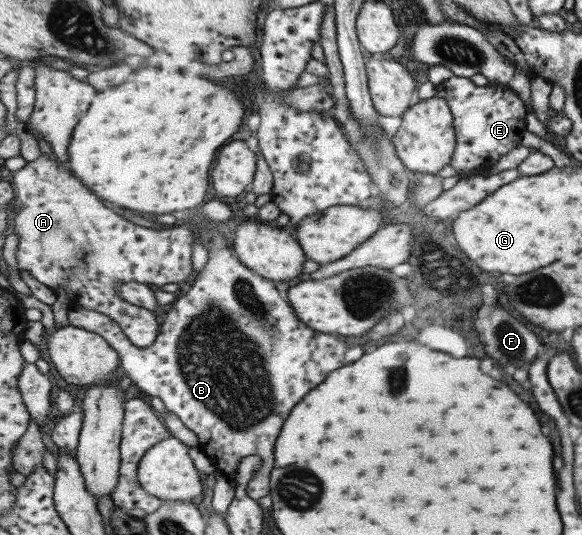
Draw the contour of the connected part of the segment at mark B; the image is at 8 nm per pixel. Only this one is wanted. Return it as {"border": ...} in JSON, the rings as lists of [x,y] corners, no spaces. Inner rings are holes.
{"border":[[[212,227],[212,230],[214,232],[210,234],[212,238],[208,246],[210,260],[206,270],[198,272],[190,290],[180,294],[172,308],[166,312],[160,334],[152,346],[134,346],[119,330],[115,320],[84,306],[70,303],[68,319],[72,325],[100,333],[120,353],[124,375],[145,394],[159,397],[165,408],[177,415],[197,435],[198,446],[217,470],[234,479],[238,476],[242,458],[254,455],[262,457],[262,468],[254,474],[246,488],[254,500],[260,500],[272,492],[270,476],[276,462],[276,442],[284,428],[284,420],[290,416],[290,408],[294,410],[294,404],[302,402],[310,390],[328,378],[330,372],[348,366],[348,344],[338,340],[336,335],[317,331],[304,323],[290,301],[282,300],[274,281],[242,264],[232,249],[228,248],[224,234],[218,232],[216,227]]]}

